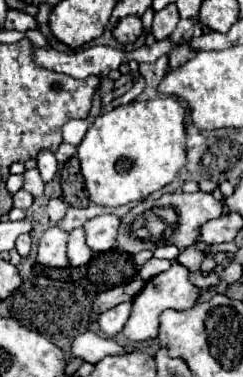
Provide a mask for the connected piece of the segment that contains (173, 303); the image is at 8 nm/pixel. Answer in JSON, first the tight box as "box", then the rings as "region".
{"box":[123,262,199,342],"region":[[[173,262],[167,272],[157,274],[155,278],[151,278],[145,284],[145,288],[135,296],[131,316],[129,316],[129,320],[125,324],[125,332],[123,334],[129,340],[143,342],[143,340],[155,338],[157,332],[159,332],[159,314],[163,310],[167,310],[167,308],[171,308],[171,310],[189,310],[195,304],[195,298],[199,294],[199,288],[195,288],[193,284],[189,284],[187,274],[189,274],[189,270],[185,266],[181,266],[179,262]]]}

